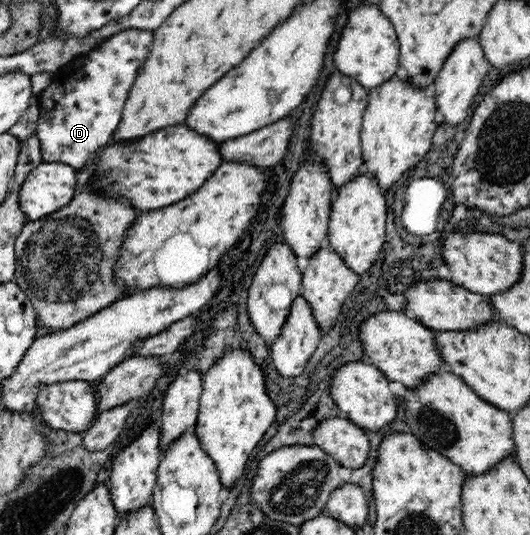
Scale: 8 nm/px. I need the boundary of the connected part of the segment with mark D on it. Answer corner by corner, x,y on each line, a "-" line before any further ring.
128,29
112,35
90,52
70,61
53,73
49,85
38,95
39,119
36,136
40,142
43,162
62,162
76,171
90,168
111,143
113,133
121,121
123,105
128,93
153,45
154,32

